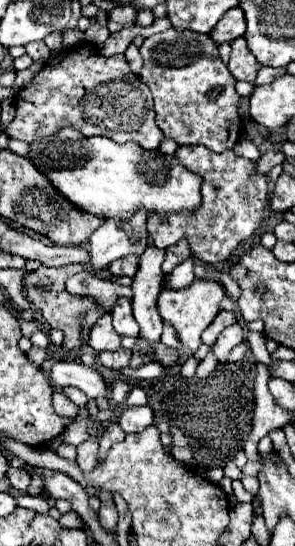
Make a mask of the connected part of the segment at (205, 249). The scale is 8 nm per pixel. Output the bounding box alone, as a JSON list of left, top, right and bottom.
[148,144,268,266]

